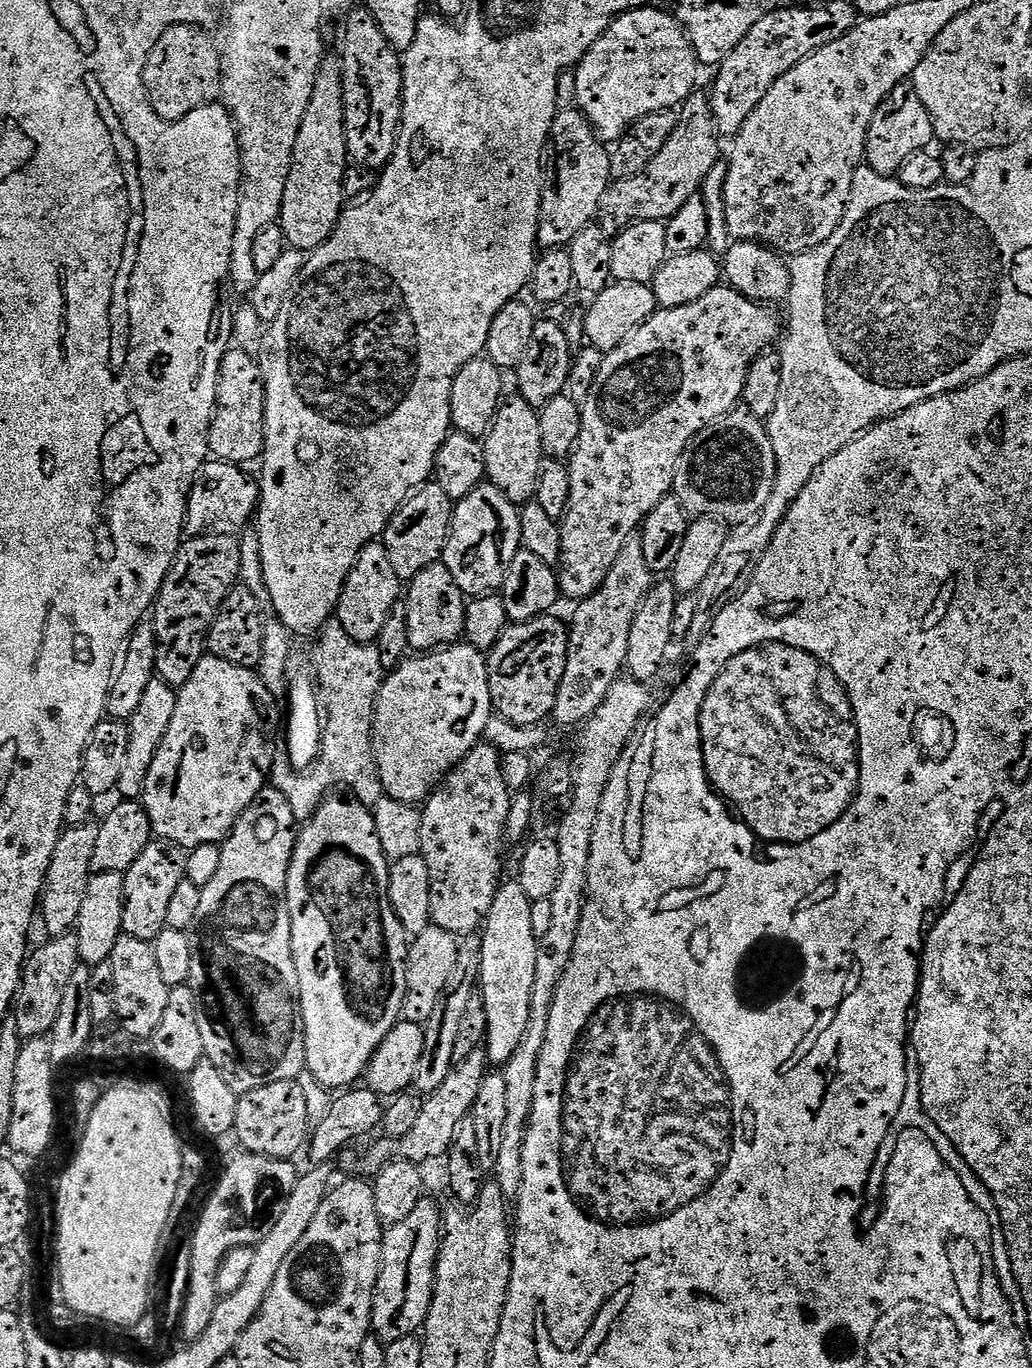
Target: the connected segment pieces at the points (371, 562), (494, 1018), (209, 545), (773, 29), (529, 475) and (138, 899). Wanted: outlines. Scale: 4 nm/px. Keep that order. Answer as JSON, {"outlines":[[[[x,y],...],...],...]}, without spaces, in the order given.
{"outlines":[[[[373,542],[360,551],[356,564],[344,583],[340,601],[336,603],[335,623],[339,624],[344,635],[355,644],[375,644],[382,634],[382,626],[388,624],[392,609],[397,607],[402,596],[402,581],[396,577],[388,562],[383,543]]],[[[501,883],[496,892],[494,906],[490,906],[488,919],[482,925],[480,946],[480,974],[478,989],[483,996],[486,1026],[486,1051],[492,1066],[503,1066],[518,1050],[522,1038],[528,1033],[532,1016],[532,986],[536,961],[537,933],[532,933],[533,901],[526,898],[519,883]]],[[[215,532],[192,536],[185,539],[175,549],[176,556],[174,552],[168,566],[168,573],[165,574],[160,592],[156,596],[154,615],[151,617],[152,624],[156,627],[155,675],[171,686],[173,690],[180,689],[188,681],[190,674],[194,674],[198,662],[202,659],[202,649],[205,647],[208,631],[212,628],[214,618],[220,613],[220,607],[223,606],[224,600],[233,595],[235,588],[232,587],[240,580],[239,539],[235,535],[232,537],[227,536],[224,532]]],[[[796,8],[793,12],[777,10],[758,22],[749,34],[734,46],[734,50],[718,65],[720,77],[712,88],[711,105],[719,127],[731,134],[739,133],[748,116],[756,109],[758,102],[798,62],[822,46],[837,40],[842,34],[835,16],[828,10],[818,8]]],[[[519,394],[513,396],[513,400],[505,399],[499,405],[492,425],[482,440],[487,483],[505,498],[518,495],[520,488],[526,487],[527,484],[528,487],[535,485],[537,473],[545,459],[540,437],[539,411],[527,404],[523,396]]],[[[150,846],[138,854],[138,862],[123,873],[124,900],[122,906],[122,932],[139,940],[153,941],[158,933],[163,932],[166,922],[166,909],[170,906],[170,897],[178,890],[182,879],[182,868],[175,864],[163,847]]]]}

